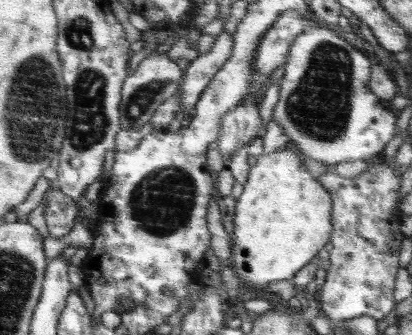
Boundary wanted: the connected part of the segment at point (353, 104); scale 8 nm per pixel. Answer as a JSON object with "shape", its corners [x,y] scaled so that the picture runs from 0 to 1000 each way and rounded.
{"shape":[[[769,72],[748,78],[706,128],[704,167],[689,191],[689,224],[680,239],[677,299],[667,307],[660,352],[689,382],[704,436],[733,454],[750,478],[779,478],[789,493],[813,496],[857,478],[891,478],[932,457],[939,427],[959,400],[959,343],[920,310],[920,290],[898,263],[905,221],[896,173],[862,149],[847,125],[808,101],[799,84]]]}

